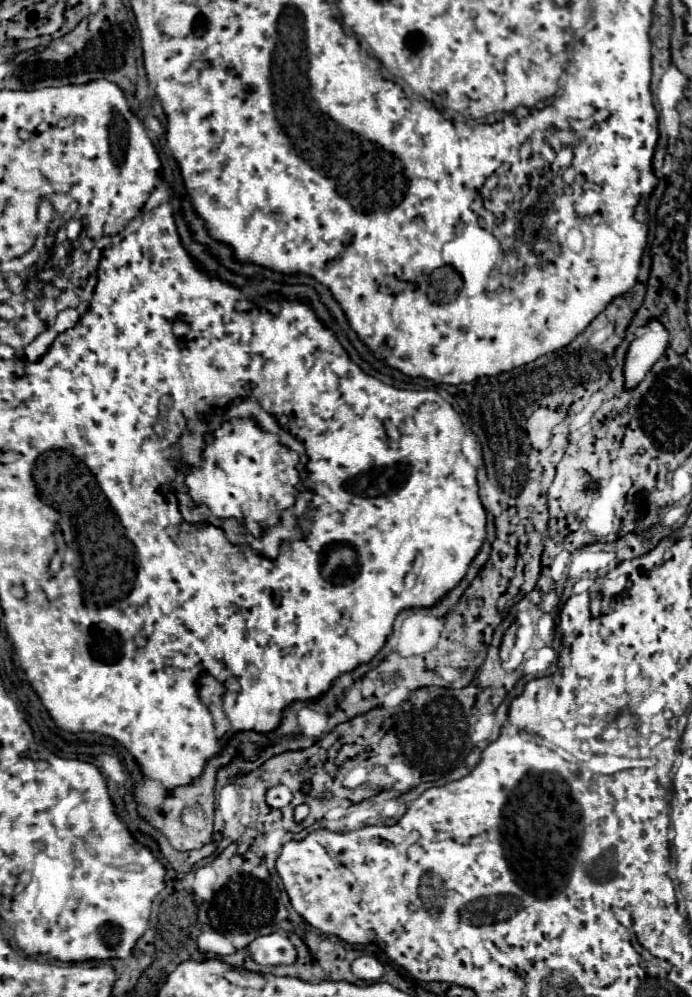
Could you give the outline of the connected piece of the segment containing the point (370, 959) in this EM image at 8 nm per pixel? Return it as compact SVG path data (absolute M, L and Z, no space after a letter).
M362 955L352 963L352 973L360 981L378 981L384 974L384 965L373 955Z

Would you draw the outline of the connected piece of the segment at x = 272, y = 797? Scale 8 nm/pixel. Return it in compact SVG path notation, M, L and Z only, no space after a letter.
M278 785L268 789L266 793L266 803L270 807L286 807L292 801L292 791L286 785Z

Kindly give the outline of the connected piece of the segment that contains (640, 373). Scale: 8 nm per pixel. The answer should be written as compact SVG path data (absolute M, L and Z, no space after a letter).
M652 319L642 329L640 337L632 341L632 345L626 353L624 375L626 375L628 389L636 387L646 377L646 373L662 357L666 347L668 347L668 331L662 327L660 321Z

